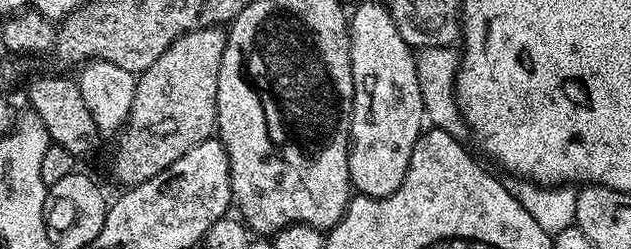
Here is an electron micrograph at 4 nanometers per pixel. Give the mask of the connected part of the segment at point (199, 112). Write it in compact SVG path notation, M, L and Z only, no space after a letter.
M214 26L189 31L169 44L165 52L162 52L146 71L138 75L131 111L127 123L117 135L119 143L116 144L115 155L111 158L111 174L120 182L120 187L130 188L165 172L165 168L181 160L181 156L185 156L189 148L197 148L197 144L216 133L217 80L226 43L226 33Z

